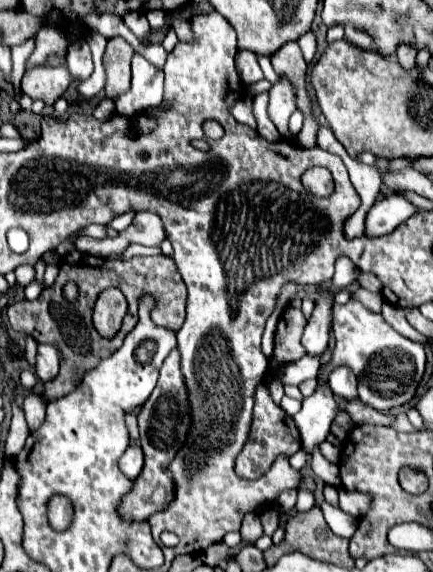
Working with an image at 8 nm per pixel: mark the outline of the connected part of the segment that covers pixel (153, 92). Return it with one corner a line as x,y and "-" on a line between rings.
134,53
132,57
132,85
126,93
118,95
114,101
116,111
120,115
134,115
146,107
154,107
162,103
162,87
164,87
164,71
152,65
142,55

